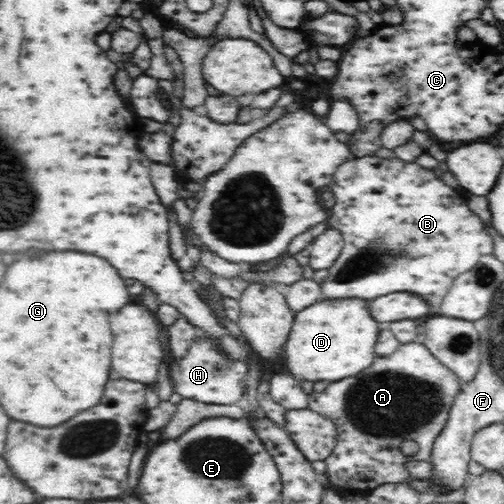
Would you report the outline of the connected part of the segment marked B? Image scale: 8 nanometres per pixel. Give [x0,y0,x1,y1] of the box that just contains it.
[319,157,493,314]

